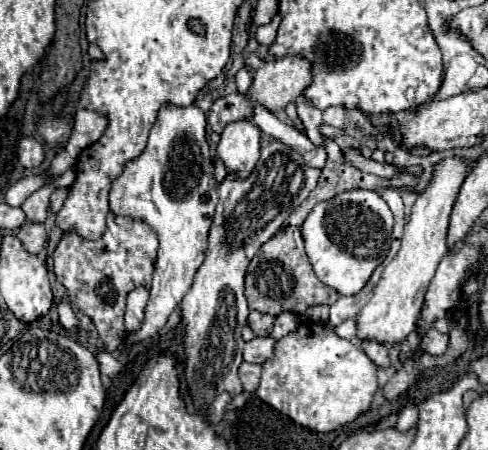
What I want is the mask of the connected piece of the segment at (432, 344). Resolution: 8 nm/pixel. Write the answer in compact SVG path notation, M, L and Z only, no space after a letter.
M432 328L428 332L428 336L424 338L424 342L422 342L422 348L426 350L426 354L442 356L448 350L448 342L450 342L450 336L448 334L442 334L436 328Z

